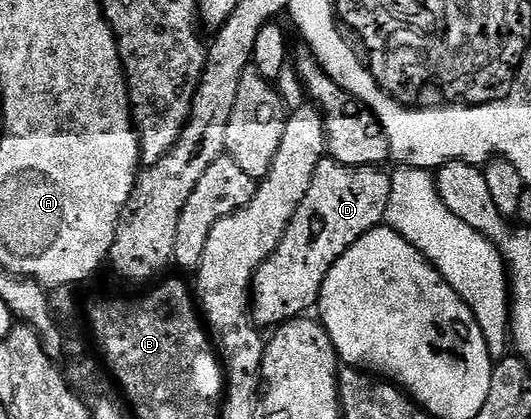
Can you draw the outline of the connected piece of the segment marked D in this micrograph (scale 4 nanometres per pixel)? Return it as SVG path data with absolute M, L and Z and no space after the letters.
M323 158L311 177L307 197L283 233L283 241L269 260L253 274L251 314L258 328L276 328L290 319L304 316L308 307L318 306L323 281L335 261L359 237L385 223L387 201L391 195L390 176L376 167L348 167Z

